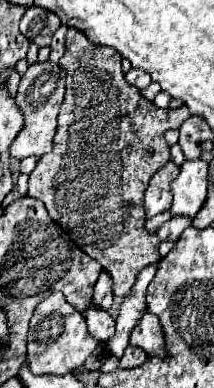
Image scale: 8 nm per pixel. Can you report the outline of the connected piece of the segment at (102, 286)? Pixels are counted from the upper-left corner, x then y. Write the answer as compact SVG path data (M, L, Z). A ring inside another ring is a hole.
M102 271L96 287L94 287L94 297L92 297L92 305L102 309L102 311L108 311L110 305L112 305L112 279L106 271Z

